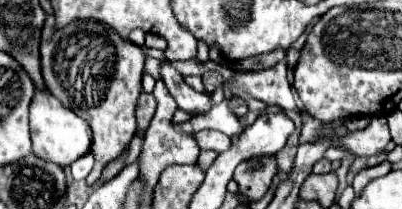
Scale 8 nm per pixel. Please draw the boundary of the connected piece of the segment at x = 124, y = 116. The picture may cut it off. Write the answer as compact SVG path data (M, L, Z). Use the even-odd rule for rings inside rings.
M48 16L42 28L42 76L50 94L90 124L96 164L86 182L96 184L104 164L118 158L136 132L136 102L142 92L146 54L142 46L122 40L98 20L78 20L66 28L54 28L54 22L54 16Z

